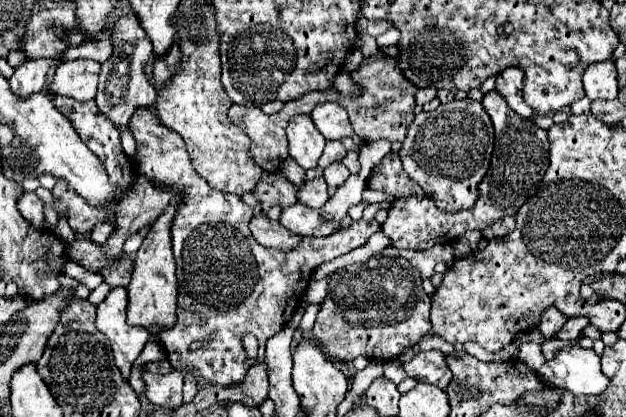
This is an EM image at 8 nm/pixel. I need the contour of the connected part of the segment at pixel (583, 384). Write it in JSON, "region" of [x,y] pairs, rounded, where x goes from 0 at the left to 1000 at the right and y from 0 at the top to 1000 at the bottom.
{"region":[[[928,830],[896,839],[883,863],[861,882],[861,902],[871,921],[903,930],[915,945],[954,950],[973,926],[973,906],[960,892],[957,854]]]}

